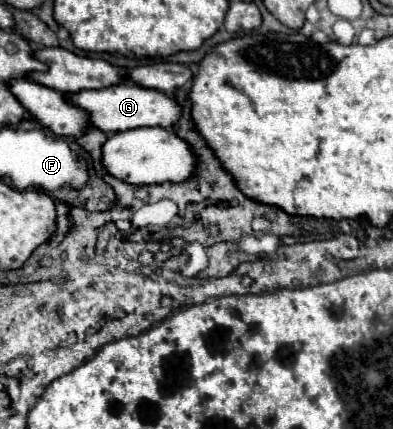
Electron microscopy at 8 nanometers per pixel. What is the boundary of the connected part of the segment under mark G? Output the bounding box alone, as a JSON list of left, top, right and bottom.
[64,82,180,134]

